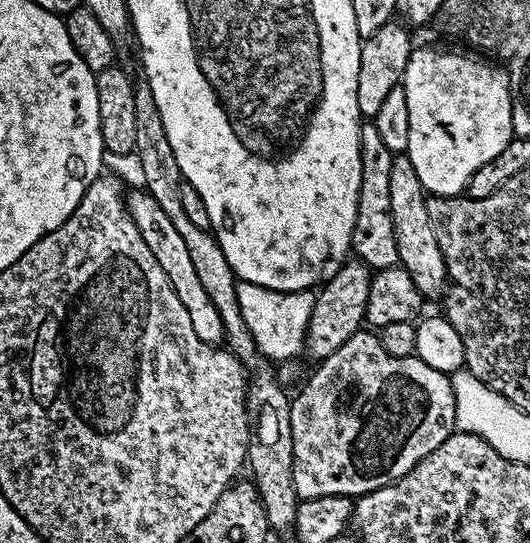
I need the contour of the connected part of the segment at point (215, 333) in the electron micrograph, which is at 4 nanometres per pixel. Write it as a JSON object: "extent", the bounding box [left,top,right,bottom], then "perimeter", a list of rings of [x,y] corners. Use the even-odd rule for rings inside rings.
{"extent":[126,187,224,346],"perimeter":[[[143,187],[129,188],[126,193],[126,204],[138,231],[142,231],[142,239],[146,239],[146,247],[150,247],[154,259],[158,259],[158,267],[162,267],[162,271],[166,271],[166,275],[170,279],[170,287],[174,287],[174,295],[178,295],[178,299],[182,299],[182,307],[186,307],[187,313],[190,315],[190,324],[194,326],[198,339],[202,339],[207,345],[219,346],[224,341],[222,315],[218,315],[218,307],[214,307],[210,295],[206,295],[202,282],[194,271],[194,263],[190,259],[182,235],[178,235],[174,223],[170,223],[170,218],[166,216],[166,211],[162,211],[162,207],[158,207],[158,202],[149,195],[147,189]]]}

